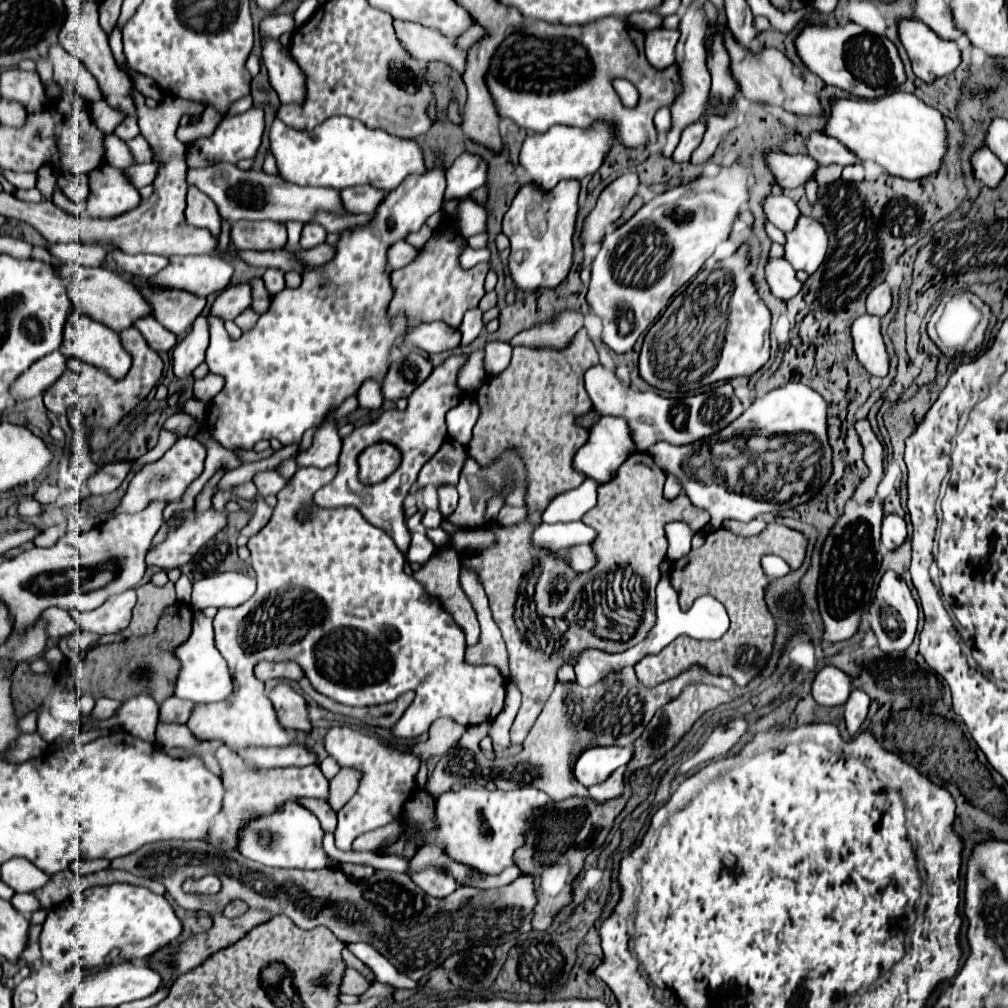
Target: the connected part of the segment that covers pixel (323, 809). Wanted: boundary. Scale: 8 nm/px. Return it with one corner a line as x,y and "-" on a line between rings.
308,797
298,799
298,803
302,807
308,807
310,813
314,813
318,817
318,821
320,821
320,825
322,825
322,829
326,833
334,833
336,831
336,813
332,811
329,803
322,801
322,799
308,799

